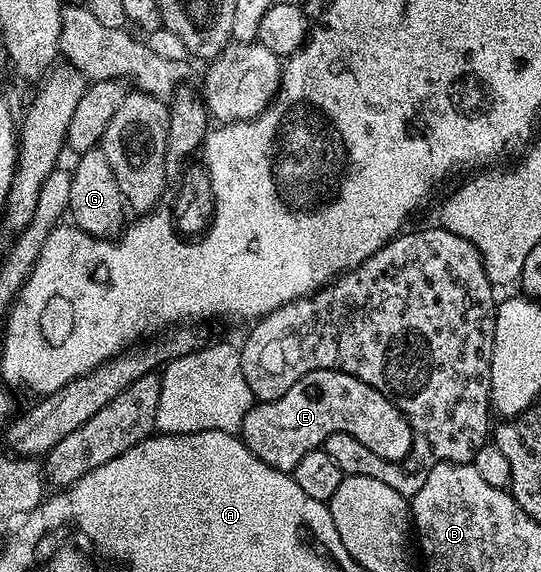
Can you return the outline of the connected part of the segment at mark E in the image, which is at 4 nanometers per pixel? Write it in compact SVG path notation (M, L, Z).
M341 371L306 373L306 377L294 381L282 397L269 403L253 402L238 435L254 457L266 461L266 465L274 469L291 473L306 453L323 448L326 437L334 433L354 437L366 445L370 453L378 453L380 459L391 463L407 459L412 451L412 426L404 414L378 393L378 389Z

